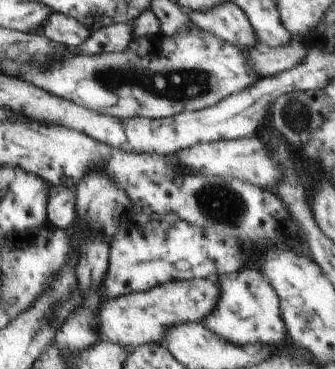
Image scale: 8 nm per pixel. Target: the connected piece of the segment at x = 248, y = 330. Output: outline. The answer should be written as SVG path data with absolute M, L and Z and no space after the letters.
M245 267L233 274L217 276L215 284L219 288L219 298L211 314L201 320L201 326L223 342L231 342L233 346L257 344L283 344L287 330L279 314L279 302L269 282L265 282L259 269Z

